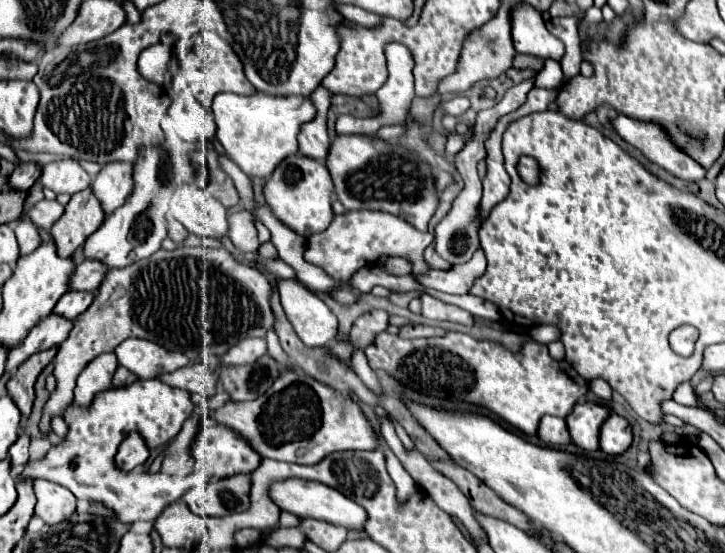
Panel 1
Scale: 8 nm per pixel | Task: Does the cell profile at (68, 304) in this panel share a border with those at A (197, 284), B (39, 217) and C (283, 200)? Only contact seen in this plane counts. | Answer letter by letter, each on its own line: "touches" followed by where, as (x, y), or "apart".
A: touches (85, 309)
B: apart
C: apart

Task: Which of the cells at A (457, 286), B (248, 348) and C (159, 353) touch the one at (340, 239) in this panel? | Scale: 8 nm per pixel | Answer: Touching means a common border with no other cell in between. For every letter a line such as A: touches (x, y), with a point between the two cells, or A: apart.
A: touches (425, 273)
B: apart
C: apart

